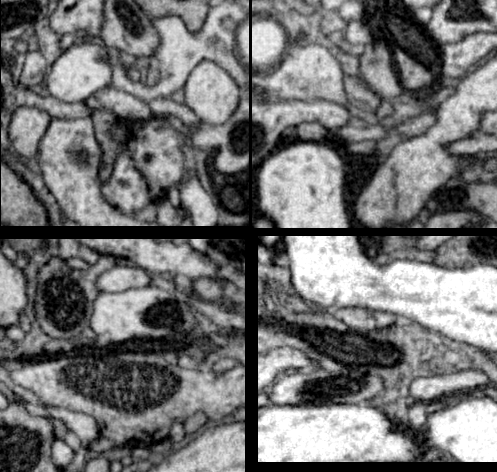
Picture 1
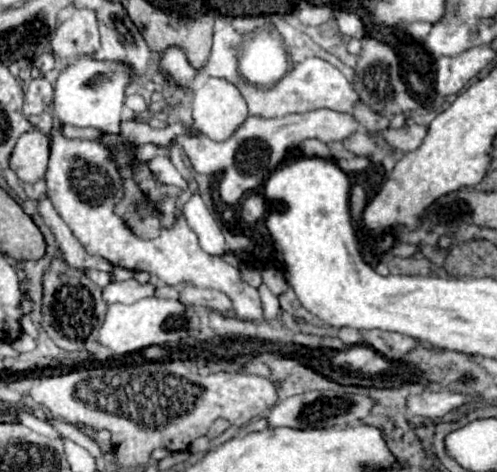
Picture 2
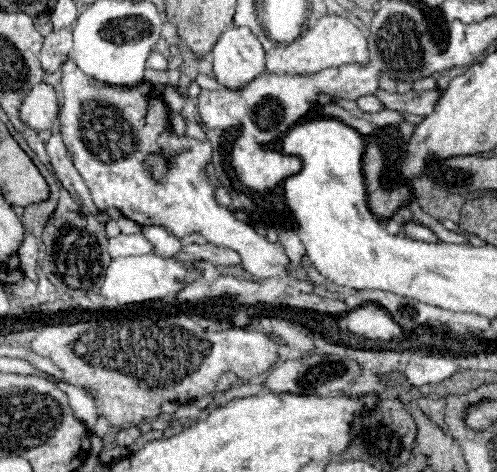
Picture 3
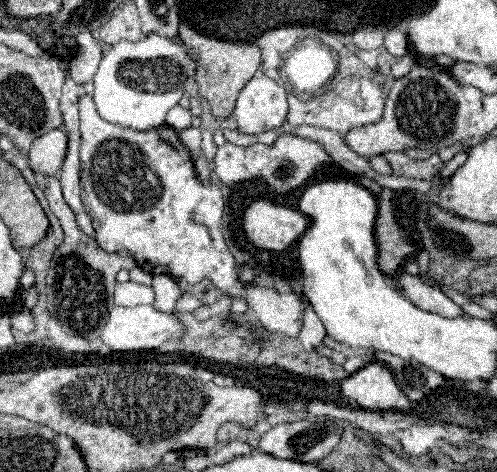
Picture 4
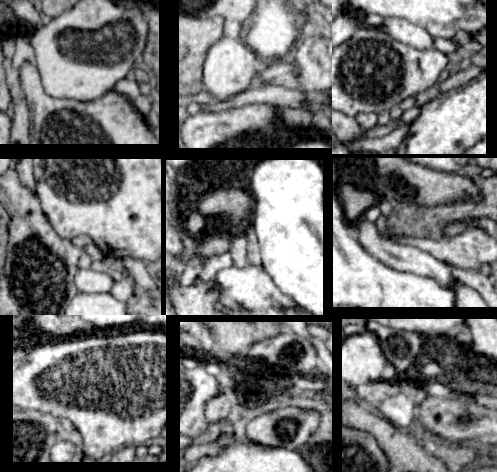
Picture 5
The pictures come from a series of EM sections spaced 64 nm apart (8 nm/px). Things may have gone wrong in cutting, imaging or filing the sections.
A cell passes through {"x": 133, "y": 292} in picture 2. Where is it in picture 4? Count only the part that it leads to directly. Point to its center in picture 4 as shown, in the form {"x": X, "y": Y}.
{"x": 128, "y": 294}

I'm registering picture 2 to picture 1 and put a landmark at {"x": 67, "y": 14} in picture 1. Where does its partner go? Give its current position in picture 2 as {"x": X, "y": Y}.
{"x": 70, "y": 39}

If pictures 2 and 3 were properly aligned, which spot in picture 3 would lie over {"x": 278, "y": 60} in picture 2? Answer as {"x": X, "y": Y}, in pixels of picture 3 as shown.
{"x": 298, "y": 19}

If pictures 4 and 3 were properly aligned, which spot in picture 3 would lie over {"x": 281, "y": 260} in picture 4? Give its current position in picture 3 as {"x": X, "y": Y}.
{"x": 270, "y": 203}

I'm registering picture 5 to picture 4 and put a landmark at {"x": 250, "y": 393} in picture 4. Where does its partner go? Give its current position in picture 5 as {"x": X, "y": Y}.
{"x": 238, "y": 377}

